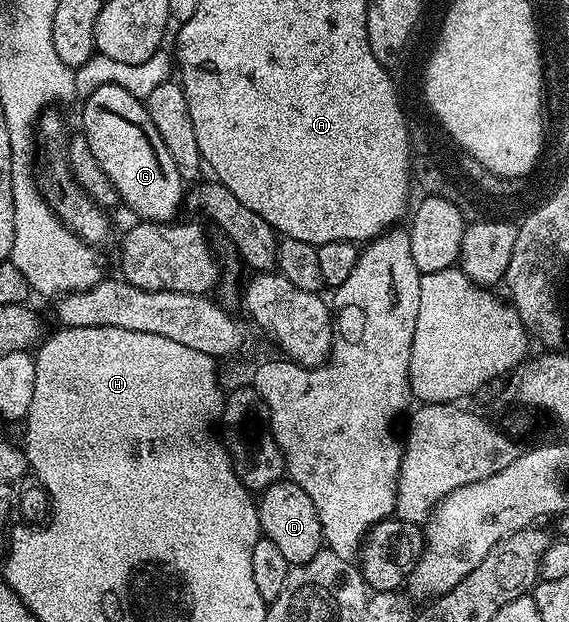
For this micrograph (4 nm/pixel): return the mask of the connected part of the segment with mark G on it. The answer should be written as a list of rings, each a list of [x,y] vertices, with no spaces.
[[[107,83],[82,99],[81,105],[81,132],[89,140],[89,148],[93,148],[93,156],[97,156],[97,164],[101,164],[105,176],[117,184],[120,203],[148,222],[172,221],[178,215],[175,213],[179,205],[184,205],[185,183],[153,120],[149,120],[146,101],[115,83]]]

